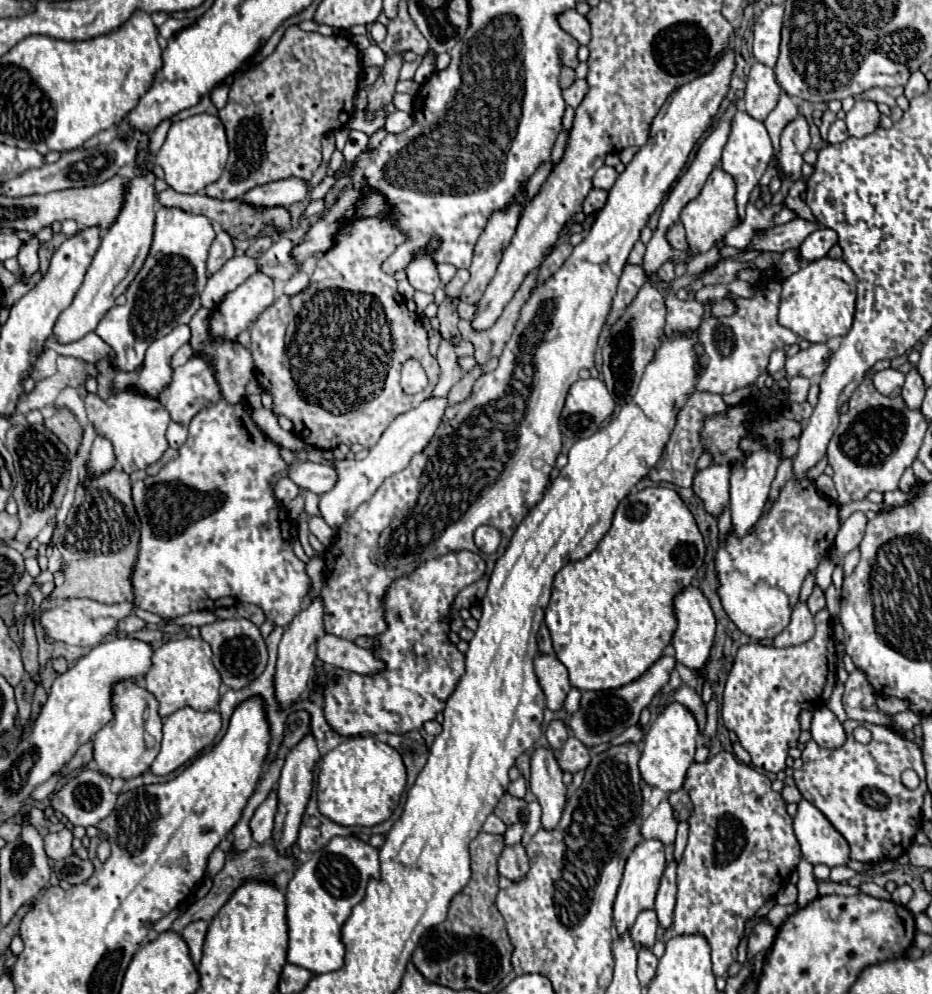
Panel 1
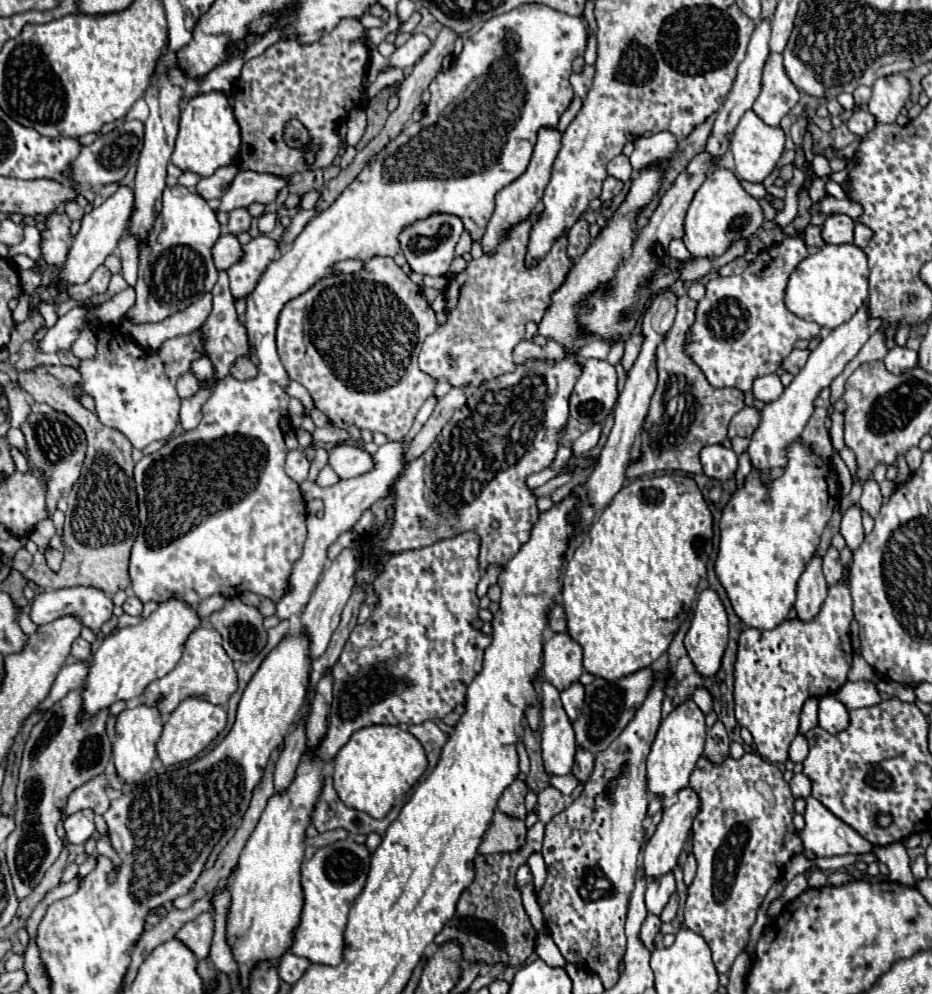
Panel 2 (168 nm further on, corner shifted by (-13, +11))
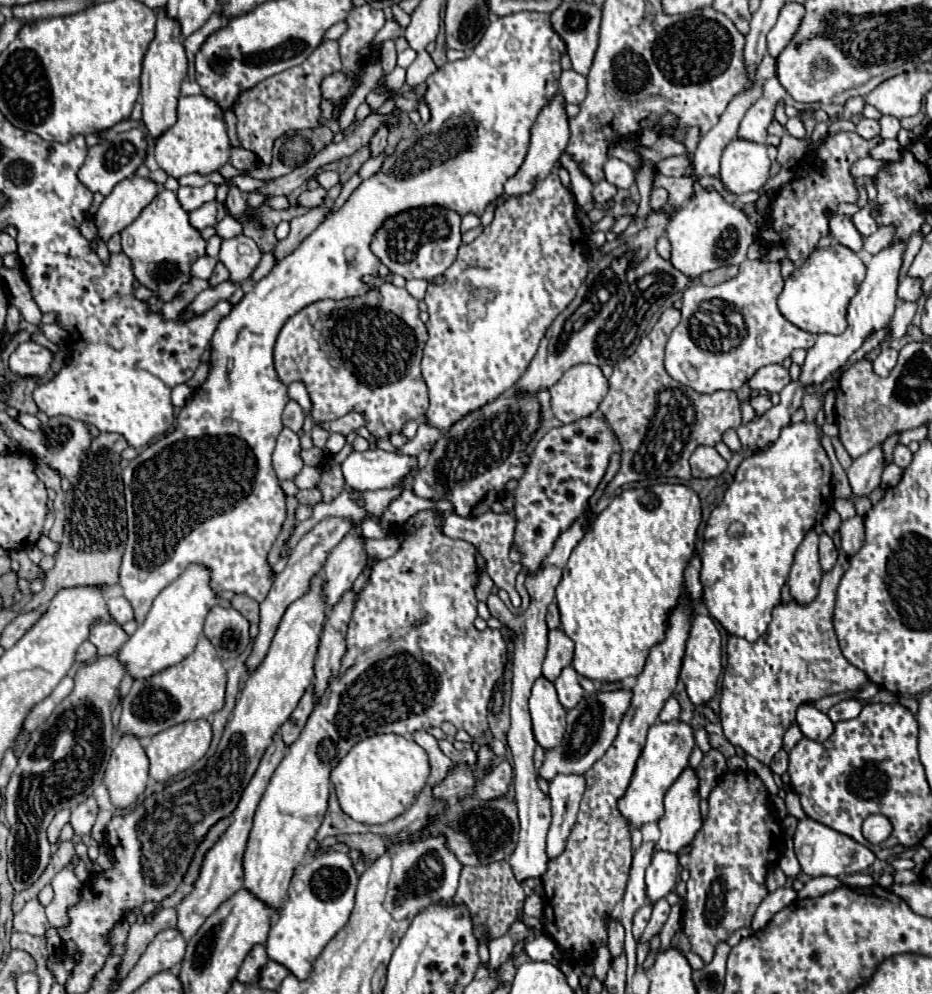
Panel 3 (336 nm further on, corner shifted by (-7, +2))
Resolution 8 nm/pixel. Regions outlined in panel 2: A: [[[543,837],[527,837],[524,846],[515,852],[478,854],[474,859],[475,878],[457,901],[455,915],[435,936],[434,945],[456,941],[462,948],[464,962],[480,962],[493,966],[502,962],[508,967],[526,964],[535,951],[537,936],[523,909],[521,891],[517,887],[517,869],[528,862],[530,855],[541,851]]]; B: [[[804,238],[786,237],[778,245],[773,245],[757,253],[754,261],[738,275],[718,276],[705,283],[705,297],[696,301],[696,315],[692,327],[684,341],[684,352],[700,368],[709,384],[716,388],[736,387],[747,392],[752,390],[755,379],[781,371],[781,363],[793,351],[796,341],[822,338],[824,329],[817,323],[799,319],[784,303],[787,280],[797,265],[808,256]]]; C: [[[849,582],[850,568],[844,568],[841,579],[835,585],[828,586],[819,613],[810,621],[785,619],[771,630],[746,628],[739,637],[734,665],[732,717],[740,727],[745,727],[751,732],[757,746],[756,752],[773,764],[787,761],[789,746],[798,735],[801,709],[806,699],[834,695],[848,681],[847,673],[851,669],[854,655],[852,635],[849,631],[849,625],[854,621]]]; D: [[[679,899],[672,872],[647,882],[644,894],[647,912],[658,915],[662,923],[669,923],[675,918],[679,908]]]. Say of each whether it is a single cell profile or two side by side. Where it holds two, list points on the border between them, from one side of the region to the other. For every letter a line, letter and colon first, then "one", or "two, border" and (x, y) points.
A: one
B: one
C: one
D: two, border (675, 894), (673, 893), (668, 898), (658, 916)

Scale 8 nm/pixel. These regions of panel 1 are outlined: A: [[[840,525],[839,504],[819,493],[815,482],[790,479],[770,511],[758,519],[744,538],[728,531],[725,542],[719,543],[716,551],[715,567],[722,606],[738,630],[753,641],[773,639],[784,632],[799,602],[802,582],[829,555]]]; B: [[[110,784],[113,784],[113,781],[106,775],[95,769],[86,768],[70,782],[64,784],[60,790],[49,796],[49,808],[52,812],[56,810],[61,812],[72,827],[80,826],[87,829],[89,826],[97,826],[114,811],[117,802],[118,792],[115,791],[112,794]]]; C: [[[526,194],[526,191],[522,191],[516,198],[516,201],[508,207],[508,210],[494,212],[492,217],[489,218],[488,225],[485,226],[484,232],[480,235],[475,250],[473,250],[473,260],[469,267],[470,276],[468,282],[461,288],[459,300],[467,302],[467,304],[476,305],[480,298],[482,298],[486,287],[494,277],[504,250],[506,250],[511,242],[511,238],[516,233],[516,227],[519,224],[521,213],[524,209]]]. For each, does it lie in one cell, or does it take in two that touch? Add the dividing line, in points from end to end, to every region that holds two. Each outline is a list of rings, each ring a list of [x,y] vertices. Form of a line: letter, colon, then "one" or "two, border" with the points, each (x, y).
A: one
B: one
C: one

